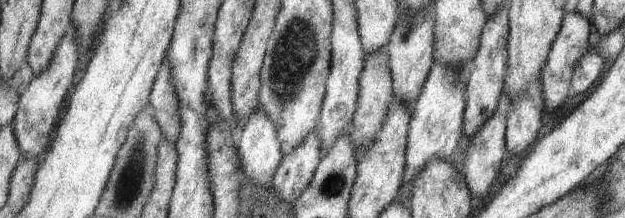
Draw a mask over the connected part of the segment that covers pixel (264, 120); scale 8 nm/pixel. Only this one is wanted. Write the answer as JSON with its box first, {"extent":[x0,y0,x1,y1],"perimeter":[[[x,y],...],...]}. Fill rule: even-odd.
{"extent":[236,106,285,188],"perimeter":[[[260,106],[250,116],[248,125],[241,130],[236,145],[241,170],[250,182],[258,187],[269,188],[285,154],[275,123]]]}

